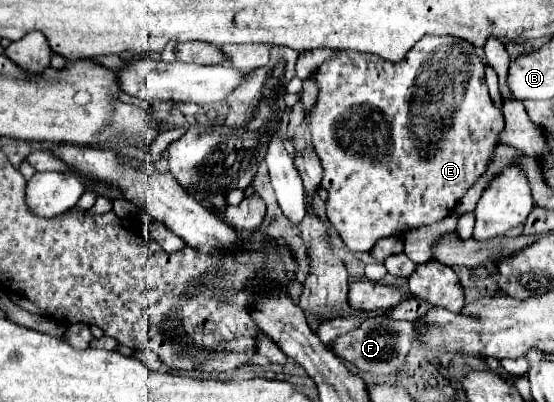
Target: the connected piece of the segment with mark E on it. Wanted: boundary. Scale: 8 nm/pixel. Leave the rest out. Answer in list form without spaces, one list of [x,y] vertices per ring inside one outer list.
[[[424,37],[420,39],[402,61],[384,61],[382,57],[372,57],[364,53],[352,53],[348,49],[338,49],[334,55],[330,55],[316,71],[314,75],[318,83],[318,97],[308,115],[302,119],[302,123],[296,127],[292,135],[292,147],[294,151],[302,151],[306,147],[304,131],[310,131],[312,149],[316,157],[320,159],[320,165],[324,169],[320,189],[328,193],[326,201],[326,217],[330,225],[336,229],[344,245],[352,251],[370,251],[378,239],[384,237],[398,237],[398,229],[418,229],[424,225],[432,225],[436,221],[442,221],[448,217],[462,195],[480,179],[482,173],[486,173],[488,165],[492,163],[494,151],[500,143],[500,133],[504,129],[504,115],[500,109],[496,109],[490,101],[488,87],[484,81],[484,63],[480,57],[476,57],[474,47],[468,41],[456,41],[456,37]]]

